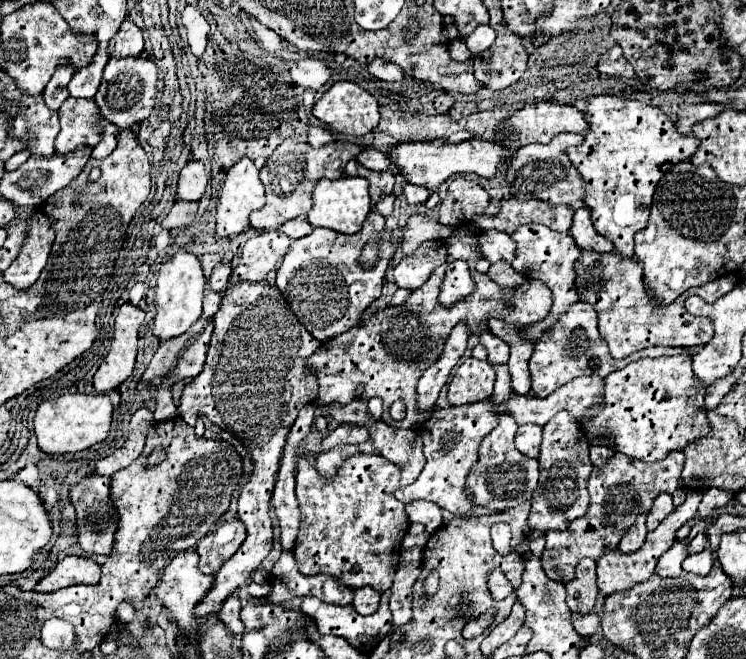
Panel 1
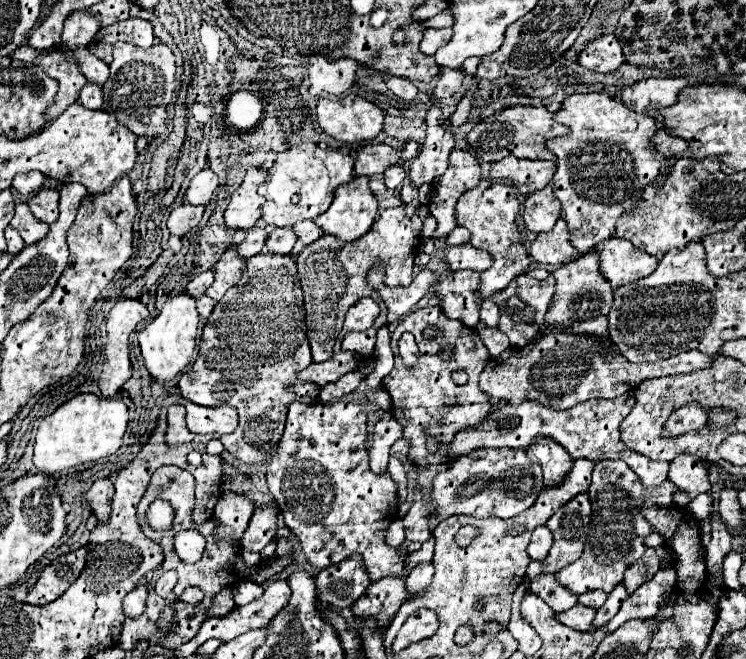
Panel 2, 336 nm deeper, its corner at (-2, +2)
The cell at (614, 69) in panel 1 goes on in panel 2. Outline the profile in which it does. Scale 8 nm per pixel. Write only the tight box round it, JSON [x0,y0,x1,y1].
[579,34,625,72]

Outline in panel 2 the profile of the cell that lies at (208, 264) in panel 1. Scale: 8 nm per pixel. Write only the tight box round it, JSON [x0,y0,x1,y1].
[185,272,213,298]

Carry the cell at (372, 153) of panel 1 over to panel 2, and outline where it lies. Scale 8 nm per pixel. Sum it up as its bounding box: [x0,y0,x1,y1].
[385,166,407,190]

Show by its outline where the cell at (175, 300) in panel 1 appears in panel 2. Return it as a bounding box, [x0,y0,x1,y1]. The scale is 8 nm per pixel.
[139,294,199,382]

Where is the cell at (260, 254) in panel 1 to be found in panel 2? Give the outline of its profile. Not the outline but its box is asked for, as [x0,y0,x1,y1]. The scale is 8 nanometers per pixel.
[267,228,297,254]

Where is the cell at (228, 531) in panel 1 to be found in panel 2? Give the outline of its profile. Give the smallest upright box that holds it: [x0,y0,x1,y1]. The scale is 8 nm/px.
[215,492,255,540]

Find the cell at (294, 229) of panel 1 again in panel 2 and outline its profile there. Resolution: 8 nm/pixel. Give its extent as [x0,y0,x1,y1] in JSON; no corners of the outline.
[293,220,325,244]

